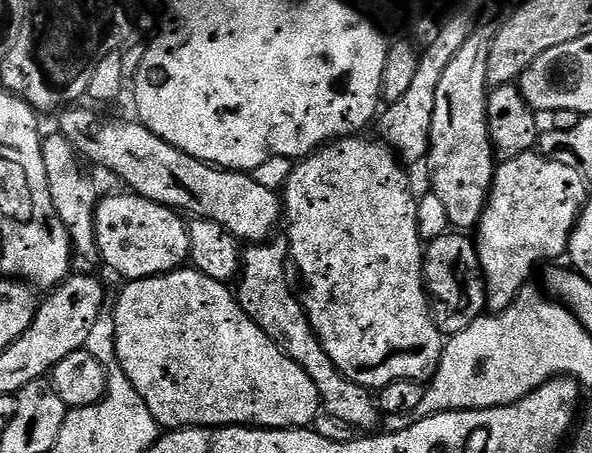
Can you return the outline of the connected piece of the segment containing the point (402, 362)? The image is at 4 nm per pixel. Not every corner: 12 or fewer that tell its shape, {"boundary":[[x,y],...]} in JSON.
{"boundary":[[326,143],[283,223],[309,324],[366,389],[433,378],[417,199],[393,148]]}

